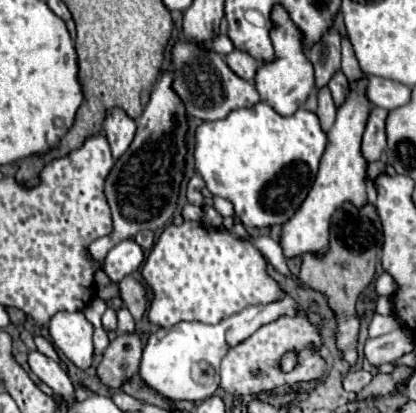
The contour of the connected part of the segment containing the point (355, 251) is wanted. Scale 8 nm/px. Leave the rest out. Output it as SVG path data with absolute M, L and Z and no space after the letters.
M344 203L334 211L330 219L330 243L324 255L306 253L300 269L300 279L312 289L326 293L330 299L330 307L338 315L338 347L344 351L344 359L354 365L356 363L356 337L360 323L356 319L354 303L358 295L372 283L376 273L376 257L382 249L384 235L382 223L376 213L376 207L366 203L362 207L354 207L352 203Z

